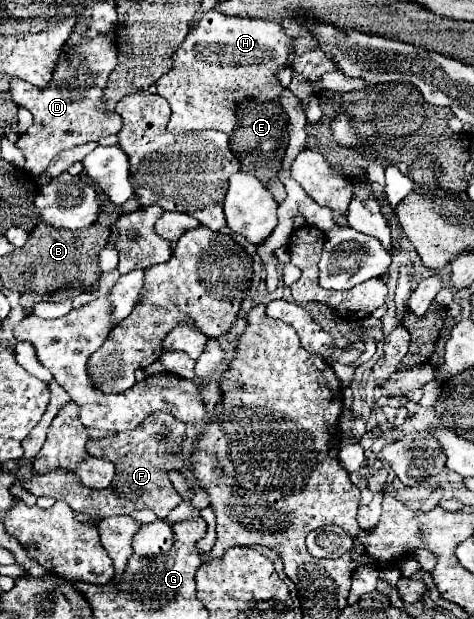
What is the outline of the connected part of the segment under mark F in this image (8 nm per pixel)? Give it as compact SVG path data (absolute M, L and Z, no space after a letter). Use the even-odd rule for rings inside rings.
M165 412L151 414L139 428L129 432L117 432L103 440L91 440L87 452L97 458L107 458L115 464L115 482L103 490L87 488L79 484L79 478L66 469L57 469L45 476L35 476L31 480L21 480L23 487L35 496L51 496L56 501L67 502L75 512L87 514L93 518L93 524L99 524L107 516L131 514L135 510L153 510L159 518L165 518L179 502L179 494L173 492L169 480L171 470L183 468L183 442L185 426L181 420Z

